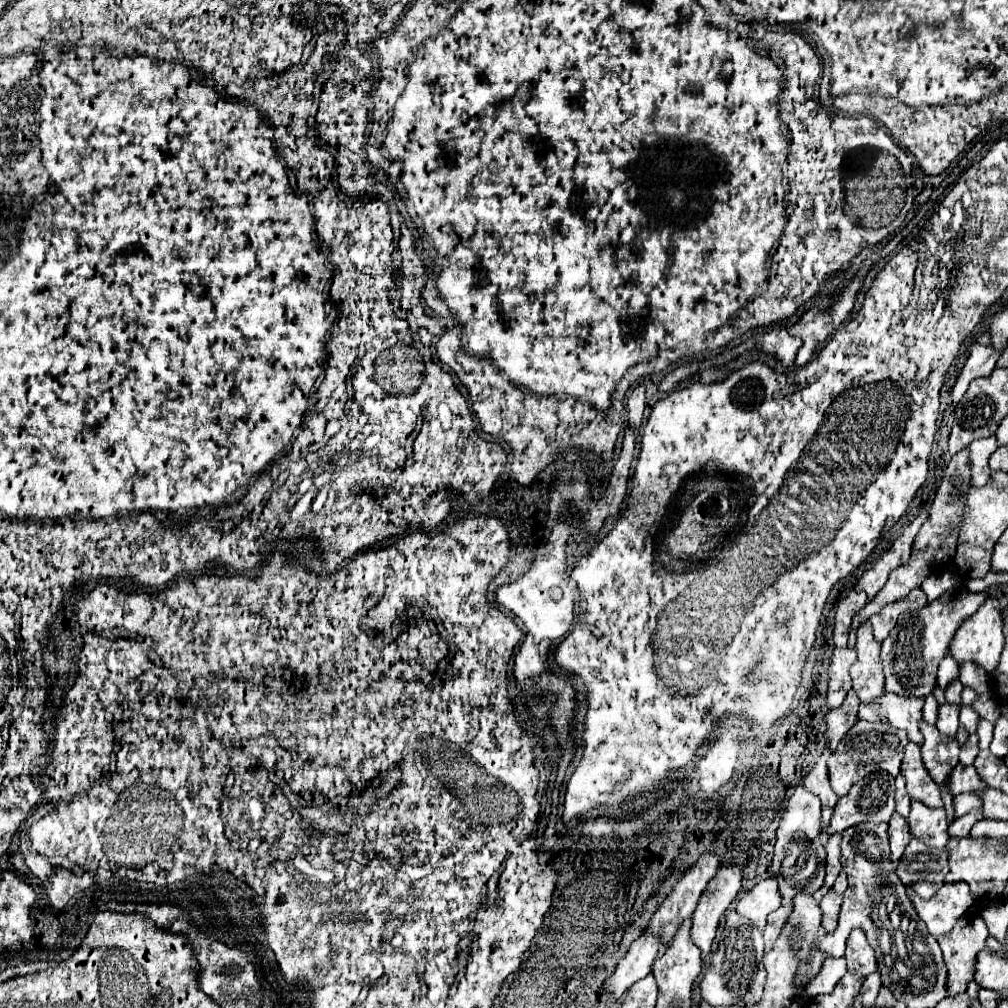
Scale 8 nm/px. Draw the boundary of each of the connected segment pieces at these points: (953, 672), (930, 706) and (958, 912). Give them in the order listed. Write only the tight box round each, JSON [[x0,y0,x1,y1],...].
[[937,654,959,688],[923,694,937,724],[907,882,973,938]]

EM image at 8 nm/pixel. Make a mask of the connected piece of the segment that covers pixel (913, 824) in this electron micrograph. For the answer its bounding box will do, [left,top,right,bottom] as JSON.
[907,802,949,850]

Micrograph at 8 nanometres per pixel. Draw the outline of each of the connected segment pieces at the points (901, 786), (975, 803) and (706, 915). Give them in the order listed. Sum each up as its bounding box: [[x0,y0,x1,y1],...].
[[895,776,911,818],[953,794,979,818],[691,866,741,958]]

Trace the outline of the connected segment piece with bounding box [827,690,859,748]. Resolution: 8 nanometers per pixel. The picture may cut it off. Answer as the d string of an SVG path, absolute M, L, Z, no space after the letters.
M851 690L845 698L845 702L831 710L827 714L827 726L829 726L829 744L831 748L837 748L837 744L841 742L843 734L857 722L857 708L859 708L859 698L857 694Z

